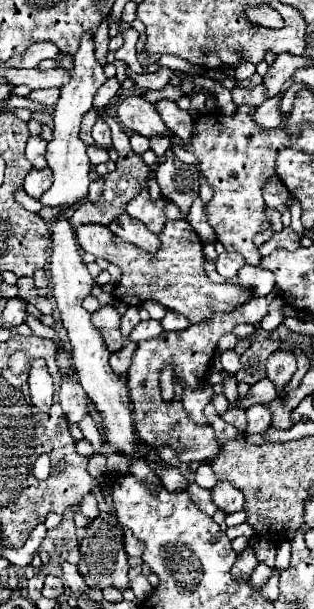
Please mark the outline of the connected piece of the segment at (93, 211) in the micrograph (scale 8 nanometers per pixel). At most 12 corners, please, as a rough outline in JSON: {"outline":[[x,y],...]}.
{"outline":[[102,115],[118,151],[96,203],[82,203],[70,222],[110,225],[144,187],[150,167],[132,153],[118,121]]}

